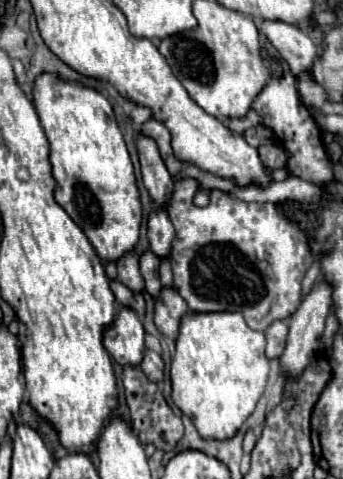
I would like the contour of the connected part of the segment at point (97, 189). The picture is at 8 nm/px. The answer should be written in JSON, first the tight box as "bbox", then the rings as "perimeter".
{"bbox":[34,73,142,261],"perimeter":[[[40,73],[34,81],[34,105],[44,127],[44,133],[50,143],[48,161],[52,165],[52,177],[56,179],[54,199],[62,205],[62,209],[72,217],[72,221],[84,231],[96,253],[102,261],[116,261],[126,251],[132,251],[138,243],[138,229],[142,219],[140,195],[136,189],[132,161],[118,129],[118,123],[112,113],[112,105],[108,99],[80,81],[64,81],[56,73]]]}

